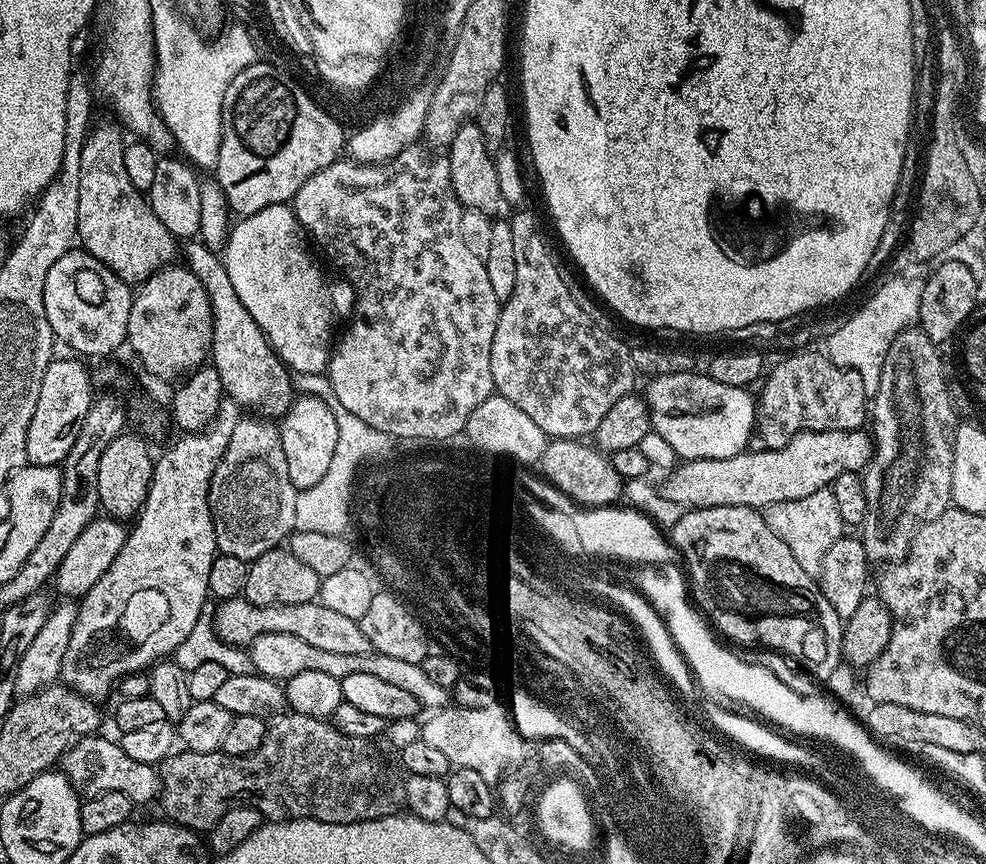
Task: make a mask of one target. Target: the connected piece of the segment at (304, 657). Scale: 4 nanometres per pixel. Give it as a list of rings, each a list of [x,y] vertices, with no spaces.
[[[262,634],[247,645],[246,652],[252,659],[257,673],[271,680],[286,682],[294,678],[294,674],[302,674],[306,670],[322,670],[322,674],[330,674],[337,678],[361,672],[382,678],[382,682],[390,682],[390,686],[398,686],[406,690],[416,700],[417,705],[428,707],[428,710],[439,710],[449,703],[450,692],[447,687],[439,685],[425,672],[425,669],[414,662],[402,662],[402,658],[390,658],[379,654],[351,656],[350,654],[330,654],[330,650],[318,650],[318,646],[310,646],[310,642],[302,642],[302,638],[294,638],[294,634]]]

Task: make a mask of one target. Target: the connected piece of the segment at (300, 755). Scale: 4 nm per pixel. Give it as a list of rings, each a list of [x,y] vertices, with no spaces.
[[[288,710],[283,714],[276,714],[271,717],[272,725],[268,728],[268,733],[264,736],[264,741],[253,750],[249,756],[240,756],[244,754],[229,754],[223,750],[219,752],[190,752],[187,750],[177,750],[172,755],[166,757],[160,765],[158,771],[160,774],[160,794],[158,804],[164,807],[163,815],[171,820],[173,824],[181,824],[183,828],[191,828],[197,834],[205,834],[236,803],[245,804],[248,808],[257,808],[264,815],[263,819],[268,822],[279,822],[281,820],[317,820],[327,824],[353,824],[354,822],[366,822],[367,820],[381,820],[387,816],[397,815],[405,807],[404,786],[399,779],[392,777],[392,772],[371,752],[369,741],[362,738],[350,738],[350,734],[342,734],[340,730],[324,718],[318,716],[307,716]]]

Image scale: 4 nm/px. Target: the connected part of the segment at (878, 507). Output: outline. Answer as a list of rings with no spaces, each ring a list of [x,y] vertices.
[[[909,326],[904,331],[897,334],[893,345],[886,354],[885,364],[881,370],[881,381],[878,385],[876,396],[870,400],[870,432],[875,441],[875,452],[868,466],[864,468],[862,475],[864,479],[865,498],[868,503],[868,512],[865,514],[862,523],[863,555],[872,560],[884,560],[883,562],[895,562],[904,559],[904,555],[910,550],[910,546],[914,542],[916,532],[920,528],[923,521],[938,518],[952,504],[952,479],[954,478],[954,434],[958,417],[956,417],[956,408],[952,405],[952,396],[948,393],[948,380],[944,377],[944,364],[940,361],[941,349],[935,344],[923,328],[919,326]]]

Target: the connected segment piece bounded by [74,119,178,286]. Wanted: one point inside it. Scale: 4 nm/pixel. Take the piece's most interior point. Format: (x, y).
(116, 225)

